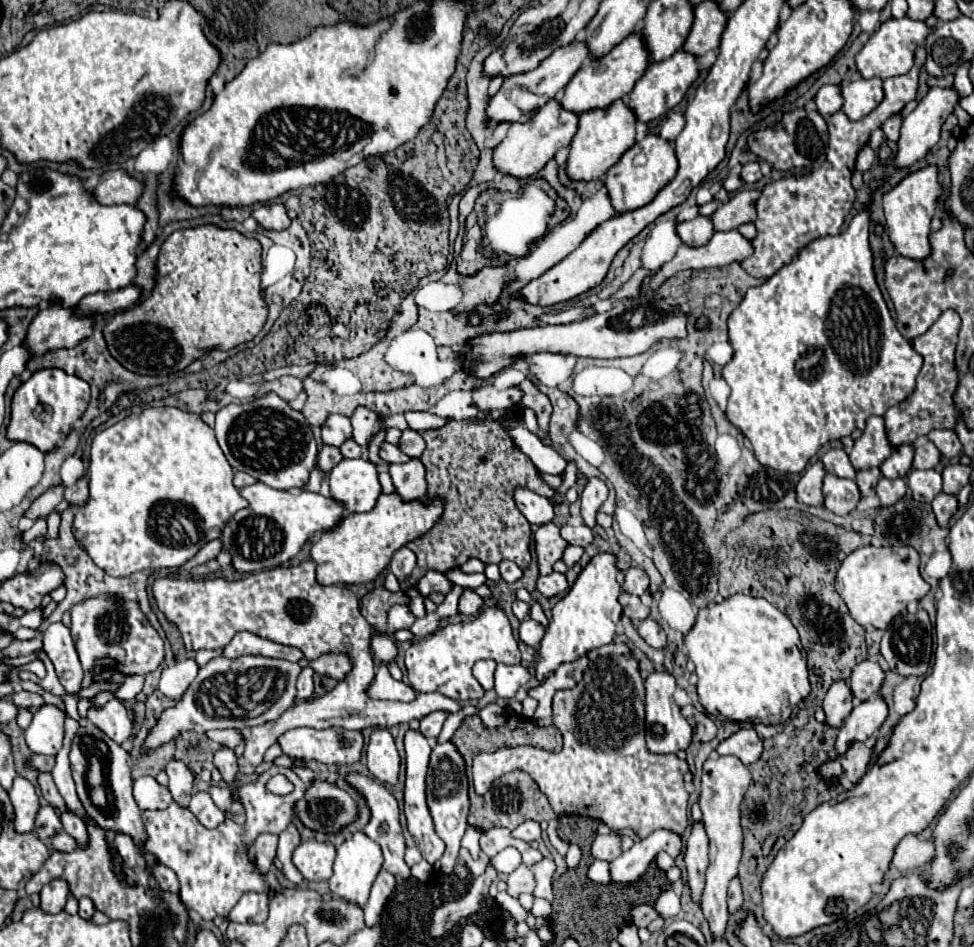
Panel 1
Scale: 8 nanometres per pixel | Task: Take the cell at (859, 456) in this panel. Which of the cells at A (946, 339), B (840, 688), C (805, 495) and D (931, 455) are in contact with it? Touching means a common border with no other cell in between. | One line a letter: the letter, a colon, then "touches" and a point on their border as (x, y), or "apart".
A: touches (886, 432)
B: apart
C: apart
D: apart

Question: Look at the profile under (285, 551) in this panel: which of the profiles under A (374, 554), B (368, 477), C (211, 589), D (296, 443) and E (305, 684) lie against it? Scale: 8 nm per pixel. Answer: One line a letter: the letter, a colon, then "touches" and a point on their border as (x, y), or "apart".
A: touches (332, 528)
B: touches (340, 503)
C: touches (275, 566)
D: touches (278, 488)
E: apart

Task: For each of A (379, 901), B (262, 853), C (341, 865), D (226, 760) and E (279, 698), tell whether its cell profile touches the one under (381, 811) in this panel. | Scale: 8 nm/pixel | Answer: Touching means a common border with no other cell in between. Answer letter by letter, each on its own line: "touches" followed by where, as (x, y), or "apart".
A: touches (391, 873)
B: apart
C: touches (379, 846)
D: apart
E: apart

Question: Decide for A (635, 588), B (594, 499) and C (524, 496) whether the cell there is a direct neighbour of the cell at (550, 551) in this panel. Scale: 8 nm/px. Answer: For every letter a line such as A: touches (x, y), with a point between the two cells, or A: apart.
A: apart
B: apart
C: touches (546, 522)

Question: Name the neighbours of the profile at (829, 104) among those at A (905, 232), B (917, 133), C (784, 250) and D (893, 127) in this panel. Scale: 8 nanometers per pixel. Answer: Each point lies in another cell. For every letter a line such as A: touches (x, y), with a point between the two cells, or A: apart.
A: apart
B: apart
C: touches (833, 113)
D: apart

